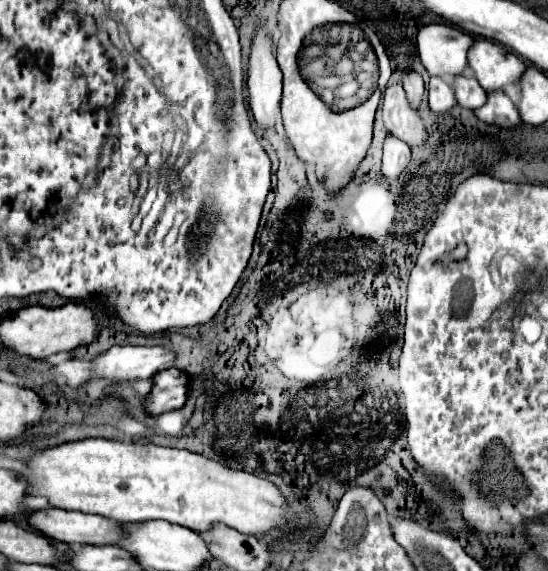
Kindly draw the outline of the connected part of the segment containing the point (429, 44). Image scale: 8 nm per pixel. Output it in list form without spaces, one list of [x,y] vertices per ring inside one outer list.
[[[428,24],[420,30],[418,44],[418,56],[424,68],[430,72],[430,76],[460,76],[468,70],[468,50],[474,44],[474,38],[470,34],[448,24]]]

